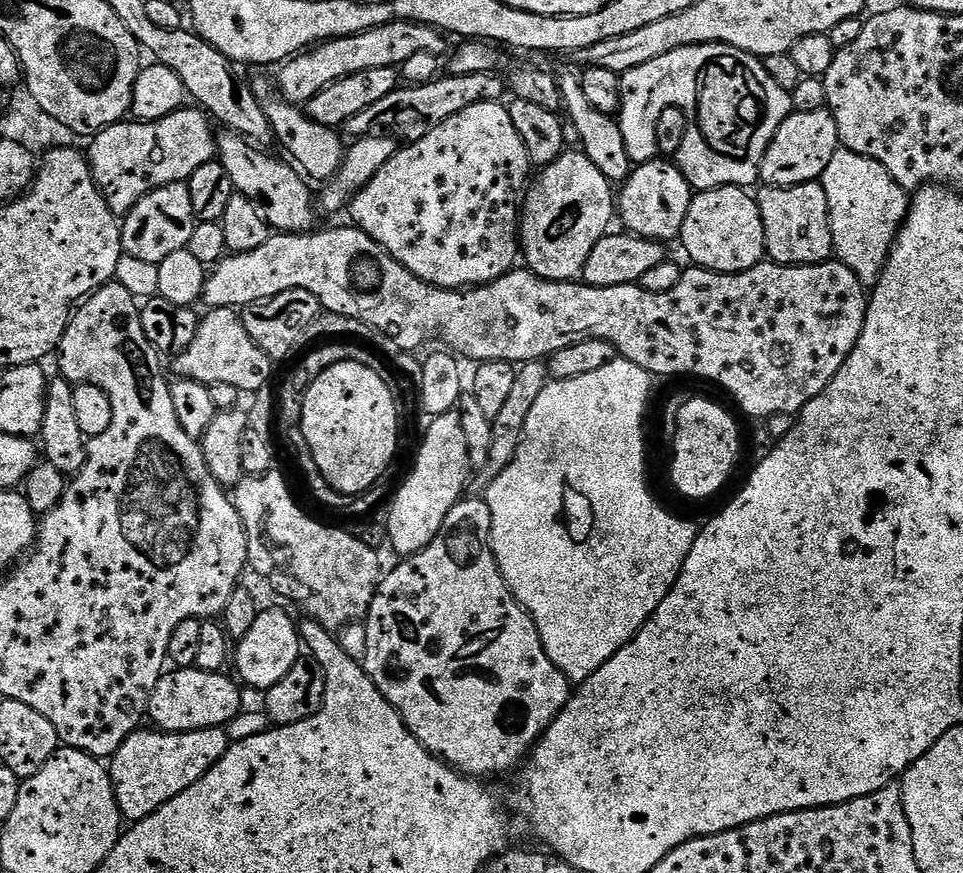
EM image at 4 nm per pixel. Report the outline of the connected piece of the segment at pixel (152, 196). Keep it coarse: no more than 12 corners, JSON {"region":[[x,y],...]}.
{"region":[[187,183],[143,196],[123,217],[123,254],[157,265],[197,223]]}

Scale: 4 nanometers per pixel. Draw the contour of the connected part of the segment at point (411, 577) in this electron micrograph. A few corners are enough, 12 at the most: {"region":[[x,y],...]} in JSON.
{"region":[[461,499],[376,588],[362,663],[469,778],[568,705]]}

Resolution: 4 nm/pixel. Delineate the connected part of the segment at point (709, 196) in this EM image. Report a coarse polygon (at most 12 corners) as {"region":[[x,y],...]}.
{"region":[[743,188],[697,191],[679,239],[693,265],[745,272],[765,259]]}

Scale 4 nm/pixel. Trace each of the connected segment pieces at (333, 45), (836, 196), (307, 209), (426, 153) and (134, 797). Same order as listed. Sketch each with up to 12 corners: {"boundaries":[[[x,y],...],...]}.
{"boundaries":[[[390,22],[287,61],[278,92],[307,106],[362,70],[399,69],[440,54],[445,37]],[[836,149],[832,250],[875,286],[910,207],[878,162]],[[227,130],[217,135],[233,189],[269,229],[311,232],[318,208],[291,163]],[[494,100],[401,147],[352,199],[410,274],[517,267],[526,146]],[[224,728],[131,732],[110,760],[125,821],[154,815],[230,747]]]}

